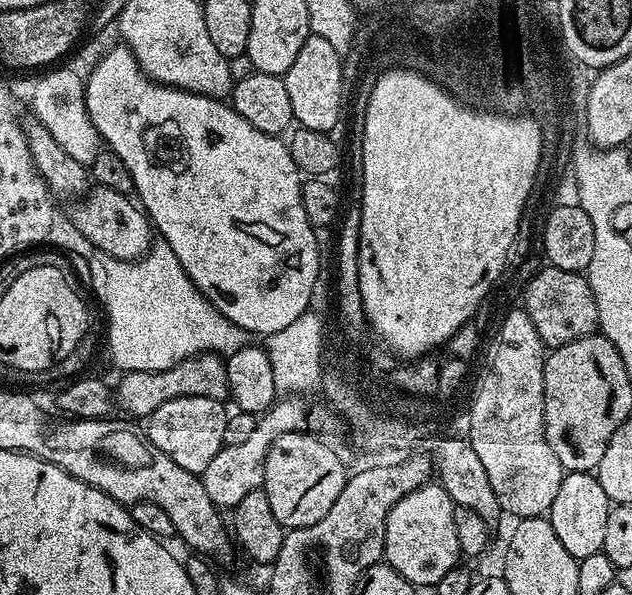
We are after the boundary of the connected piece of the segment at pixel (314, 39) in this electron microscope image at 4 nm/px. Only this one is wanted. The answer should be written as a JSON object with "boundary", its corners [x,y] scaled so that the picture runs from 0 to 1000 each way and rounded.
{"boundary":[[[492,57],[472,87],[465,109],[446,128],[453,156],[459,161],[462,198],[475,213],[498,220],[527,218],[525,212],[538,200],[538,182],[546,178],[541,166],[543,109],[541,96],[522,76],[522,69]]]}

